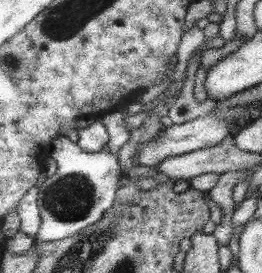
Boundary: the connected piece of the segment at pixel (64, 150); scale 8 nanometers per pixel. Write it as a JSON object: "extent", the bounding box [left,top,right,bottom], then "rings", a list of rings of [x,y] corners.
{"extent":[36,135,126,242],"rings":[[[67,135],[56,138],[50,156],[57,160],[58,169],[41,187],[39,200],[44,209],[43,224],[36,238],[40,242],[60,241],[98,223],[115,204],[120,181],[126,176],[118,152],[108,147],[100,153],[81,151],[80,145]]]}

